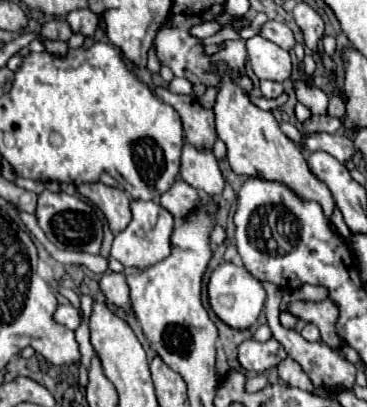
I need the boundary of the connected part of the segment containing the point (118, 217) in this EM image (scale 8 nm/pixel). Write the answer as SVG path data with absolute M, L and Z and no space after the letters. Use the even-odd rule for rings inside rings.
M99 181L99 183L79 185L77 191L79 191L79 195L87 197L103 211L113 235L121 233L129 225L129 221L131 221L129 195L123 189L113 189Z

